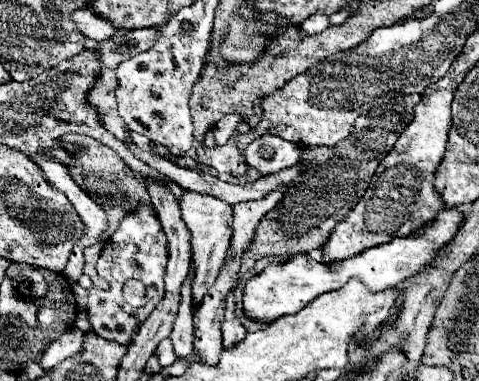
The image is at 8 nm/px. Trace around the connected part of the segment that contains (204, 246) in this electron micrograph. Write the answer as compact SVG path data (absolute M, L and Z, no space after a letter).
M184 191L180 197L182 217L186 225L192 231L192 259L196 263L196 277L192 281L192 303L202 303L206 291L214 285L214 279L218 277L218 271L222 269L228 241L232 235L232 209L222 199L214 199L212 195L196 193L196 191Z

